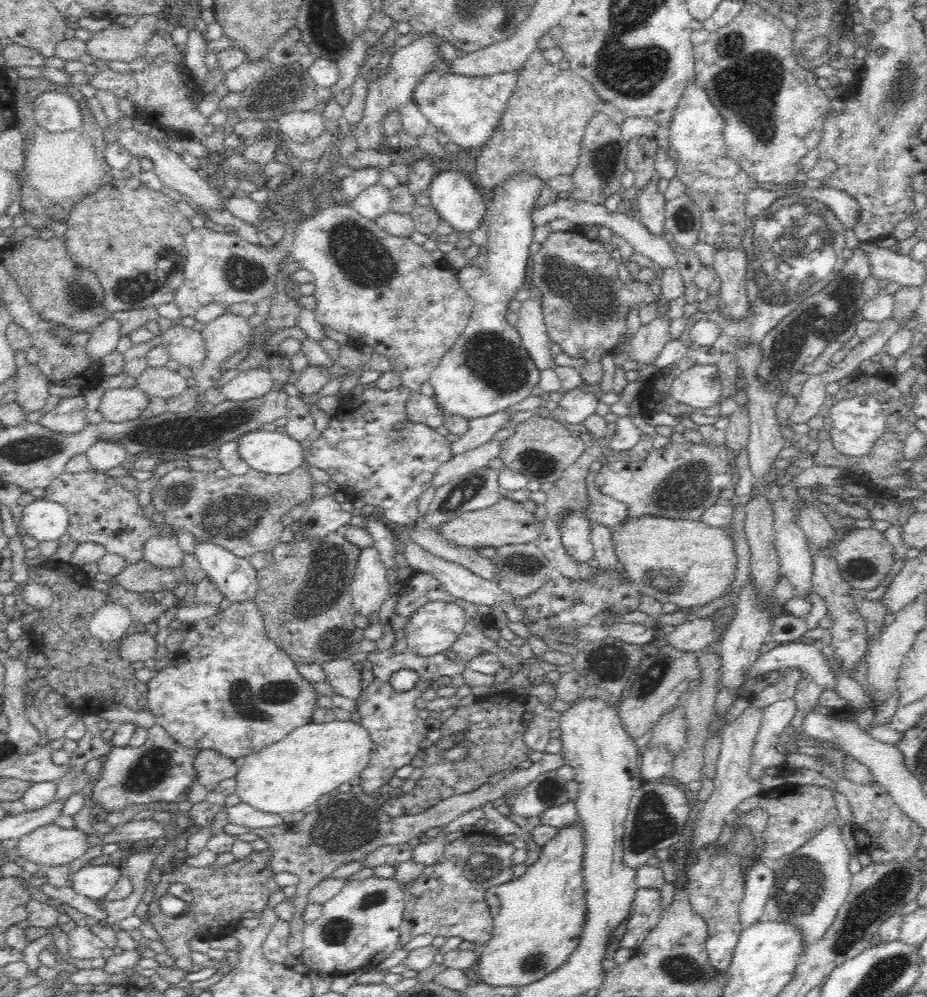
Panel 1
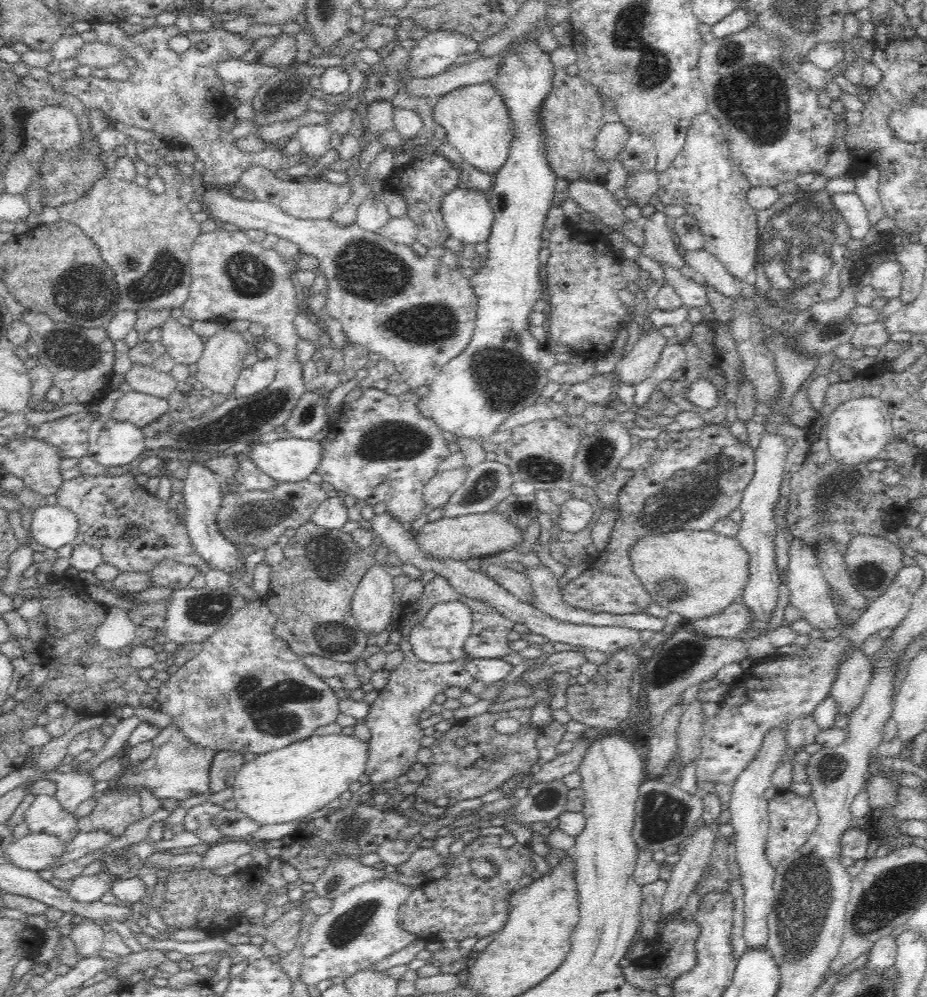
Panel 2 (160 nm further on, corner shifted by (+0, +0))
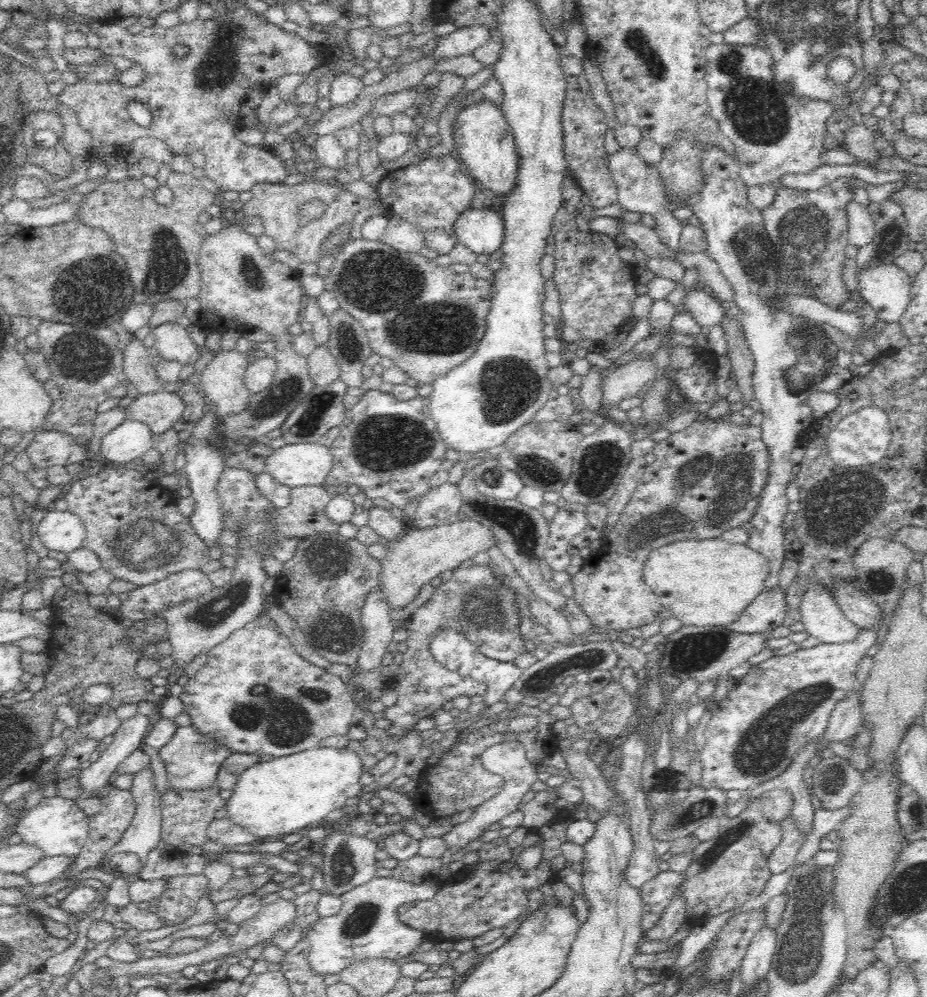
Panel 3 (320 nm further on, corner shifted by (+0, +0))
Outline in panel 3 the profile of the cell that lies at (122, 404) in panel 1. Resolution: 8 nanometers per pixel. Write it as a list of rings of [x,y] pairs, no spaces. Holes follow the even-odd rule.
[[[158,391],[139,395],[127,407],[127,419],[143,422],[150,427],[153,435],[164,434],[183,417],[186,403],[177,393]]]

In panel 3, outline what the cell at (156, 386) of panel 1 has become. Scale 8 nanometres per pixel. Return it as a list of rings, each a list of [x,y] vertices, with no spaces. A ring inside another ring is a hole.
[[[134,333],[123,350],[123,371],[129,383],[135,385],[140,395],[163,390],[163,384],[157,375],[148,348]]]

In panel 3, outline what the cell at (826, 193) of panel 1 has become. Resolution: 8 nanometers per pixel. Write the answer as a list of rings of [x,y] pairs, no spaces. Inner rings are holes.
[[[856,202],[847,206],[848,245],[858,249],[870,246],[876,238],[876,230],[868,208]]]

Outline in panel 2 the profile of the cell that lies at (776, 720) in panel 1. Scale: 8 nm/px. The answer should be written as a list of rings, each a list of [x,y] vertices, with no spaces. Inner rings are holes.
[[[772,730],[765,736],[756,758],[739,776],[732,788],[730,798],[730,822],[735,832],[735,851],[737,863],[741,866],[741,885],[745,894],[744,941],[750,949],[768,949],[770,932],[768,919],[773,909],[775,892],[773,882],[776,871],[765,855],[765,844],[769,831],[769,812],[764,793],[771,787],[772,772],[778,766],[786,750],[785,734],[781,730]]]

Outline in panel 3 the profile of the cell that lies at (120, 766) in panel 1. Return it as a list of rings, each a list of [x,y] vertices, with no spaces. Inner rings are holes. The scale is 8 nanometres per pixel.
[[[194,726],[180,727],[172,740],[159,750],[159,756],[166,764],[168,784],[172,789],[203,790],[216,783],[219,768],[233,752],[213,738],[200,735]]]

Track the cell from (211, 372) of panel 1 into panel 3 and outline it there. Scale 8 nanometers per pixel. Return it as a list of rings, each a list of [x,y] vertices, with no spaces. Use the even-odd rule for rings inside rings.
[[[220,348],[204,369],[199,389],[220,420],[239,415],[249,405],[253,394],[245,385],[245,372],[251,360],[236,348],[232,351]]]

